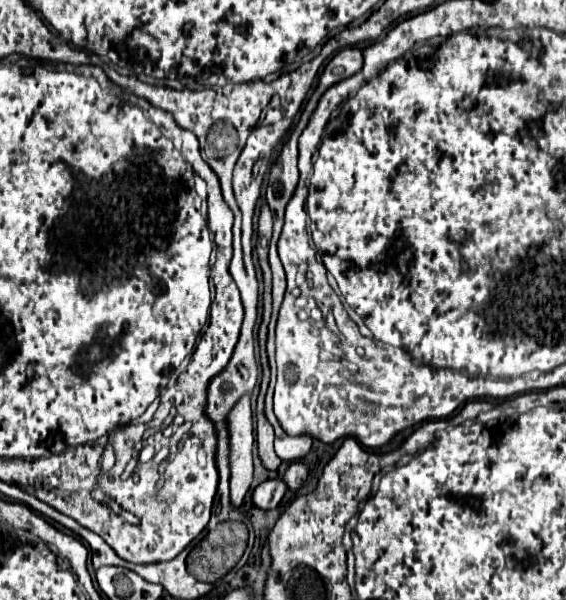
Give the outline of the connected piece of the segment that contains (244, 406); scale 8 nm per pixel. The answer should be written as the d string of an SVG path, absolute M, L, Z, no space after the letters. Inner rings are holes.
M249 394L239 398L239 402L231 408L231 414L227 414L227 428L231 438L231 504L239 508L253 482L251 448L255 442L255 435Z

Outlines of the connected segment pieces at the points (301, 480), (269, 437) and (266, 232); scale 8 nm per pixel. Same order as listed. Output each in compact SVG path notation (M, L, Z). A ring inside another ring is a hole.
M293 462L287 472L283 474L283 482L287 484L289 490L299 490L307 480L307 466L303 462Z
M257 412L257 452L261 458L261 464L273 472L281 466L281 460L277 458L275 450L273 450L273 428L267 422L263 412Z
M265 204L261 208L261 216L259 216L259 236L265 240L271 240L271 228L273 228L273 216L269 206Z

